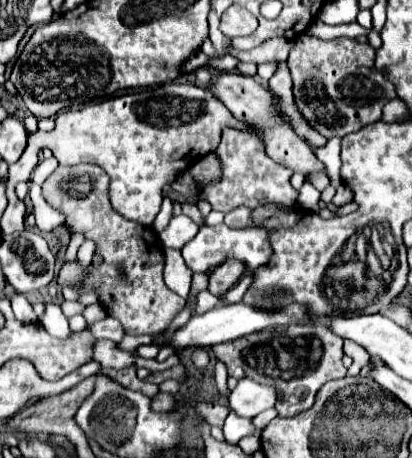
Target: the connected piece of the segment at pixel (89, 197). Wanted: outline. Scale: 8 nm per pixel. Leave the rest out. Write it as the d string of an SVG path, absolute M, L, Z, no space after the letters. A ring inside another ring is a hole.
M58 166L56 172L44 182L42 190L44 198L68 216L66 224L76 230L74 234L86 232L86 238L98 244L96 254L104 256L104 264L100 268L90 266L90 276L82 284L82 290L96 290L102 306L108 308L108 316L118 318L126 334L162 334L168 322L172 322L184 308L186 300L164 284L164 254L158 234L148 226L140 226L116 214L106 194L106 172L100 166ZM120 268L126 270L126 276L120 276Z

